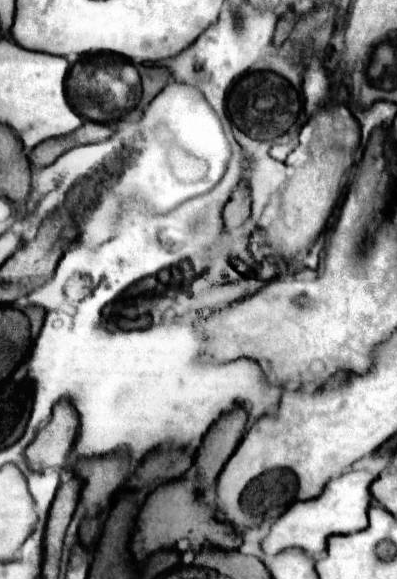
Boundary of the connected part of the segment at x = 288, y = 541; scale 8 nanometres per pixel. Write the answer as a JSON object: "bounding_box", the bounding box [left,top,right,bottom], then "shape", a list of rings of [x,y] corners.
{"bounding_box":[262,469,378,557],"shape":[[[364,469],[350,471],[340,477],[330,479],[318,497],[294,503],[284,515],[280,515],[280,519],[272,525],[268,537],[262,541],[264,553],[274,555],[288,547],[300,547],[306,553],[318,557],[320,553],[326,553],[328,537],[350,535],[350,533],[366,529],[368,509],[372,503],[370,485],[374,479],[378,479],[378,475],[374,475],[370,471],[364,471]]]}

